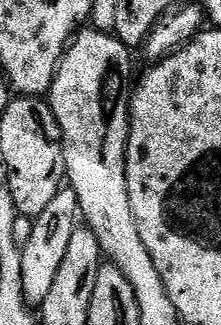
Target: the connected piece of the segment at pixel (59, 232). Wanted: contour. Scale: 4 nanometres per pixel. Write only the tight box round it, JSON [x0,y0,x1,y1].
[19,187,78,307]

